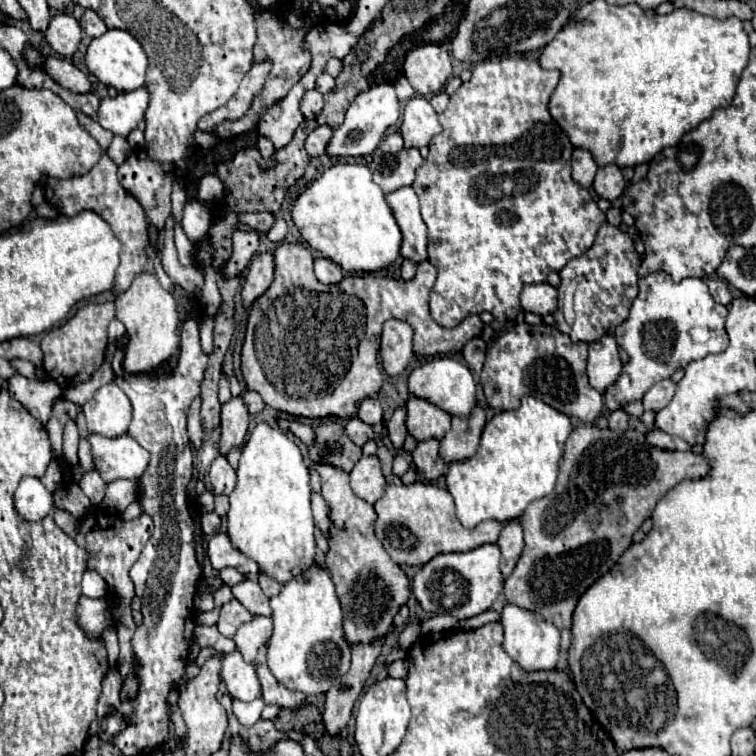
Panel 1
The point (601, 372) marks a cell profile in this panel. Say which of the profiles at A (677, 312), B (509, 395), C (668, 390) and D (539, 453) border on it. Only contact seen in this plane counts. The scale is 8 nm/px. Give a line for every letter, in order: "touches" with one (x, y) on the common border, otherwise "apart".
A: touches (615, 381)
B: touches (587, 374)
C: apart
D: apart

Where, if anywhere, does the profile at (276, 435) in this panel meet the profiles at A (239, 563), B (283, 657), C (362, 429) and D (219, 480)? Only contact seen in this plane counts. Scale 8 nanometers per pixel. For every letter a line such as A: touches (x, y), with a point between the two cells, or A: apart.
A: touches (244, 553)
B: touches (299, 573)
C: apart
D: touches (235, 483)

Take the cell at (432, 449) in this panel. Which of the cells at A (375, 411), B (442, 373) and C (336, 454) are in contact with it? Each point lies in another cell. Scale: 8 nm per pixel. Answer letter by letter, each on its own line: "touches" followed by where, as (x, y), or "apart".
A: apart
B: apart
C: apart

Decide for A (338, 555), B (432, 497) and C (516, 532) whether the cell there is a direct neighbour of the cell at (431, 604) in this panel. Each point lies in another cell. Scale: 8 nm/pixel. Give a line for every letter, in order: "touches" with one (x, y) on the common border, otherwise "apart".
A: touches (409, 587)
B: touches (458, 551)
C: touches (500, 561)

